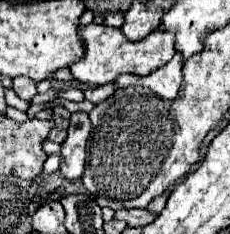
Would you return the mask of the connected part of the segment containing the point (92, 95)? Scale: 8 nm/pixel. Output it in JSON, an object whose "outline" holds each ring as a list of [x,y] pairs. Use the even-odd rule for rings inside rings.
{"outline":[[[110,83],[110,85],[102,85],[102,87],[90,87],[90,89],[86,89],[86,91],[84,91],[84,95],[86,95],[86,99],[88,99],[88,101],[92,101],[92,103],[96,105],[96,103],[100,103],[100,101],[108,99],[114,91],[116,91],[116,85],[114,85],[114,83]]]}

